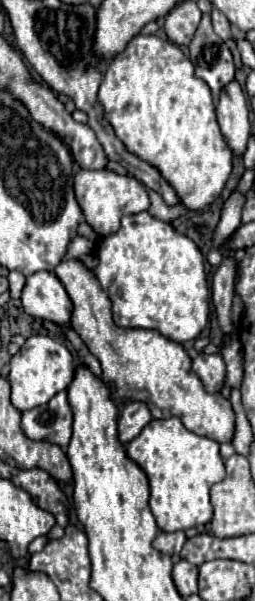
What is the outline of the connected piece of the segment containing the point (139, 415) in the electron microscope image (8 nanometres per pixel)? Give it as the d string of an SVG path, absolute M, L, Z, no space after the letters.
M130 402L122 408L120 420L118 420L118 432L120 442L128 444L132 438L140 434L140 430L152 420L152 414L146 406L146 402Z

